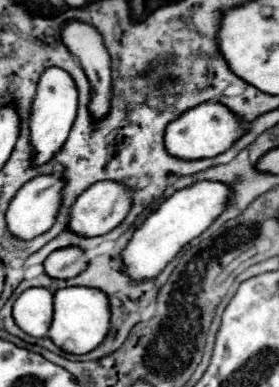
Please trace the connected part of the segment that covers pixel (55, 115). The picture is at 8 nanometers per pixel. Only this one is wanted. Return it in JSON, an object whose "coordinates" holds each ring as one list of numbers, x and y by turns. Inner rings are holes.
{"coordinates":[[61,68,45,70,37,86,37,96,33,100,33,116,31,116,31,144,35,148,35,164,47,162,63,146,75,122,75,114,77,114,77,86,71,74]]}

